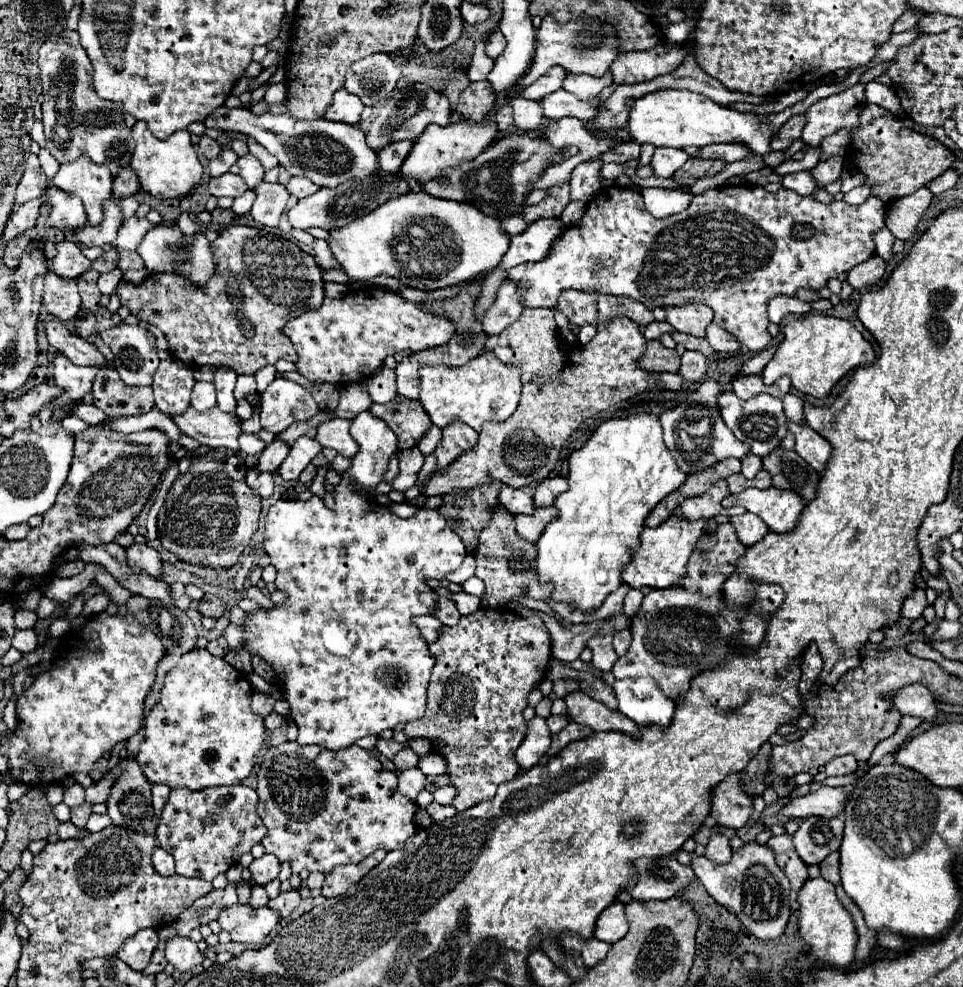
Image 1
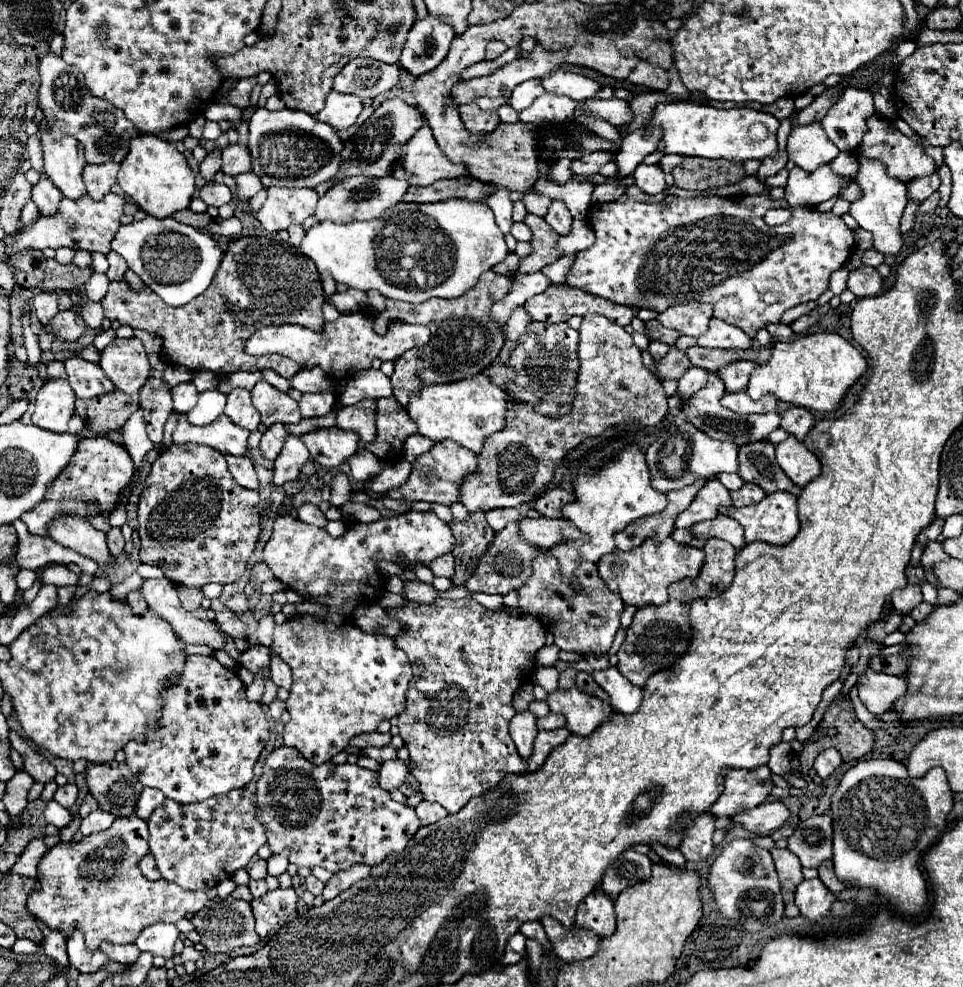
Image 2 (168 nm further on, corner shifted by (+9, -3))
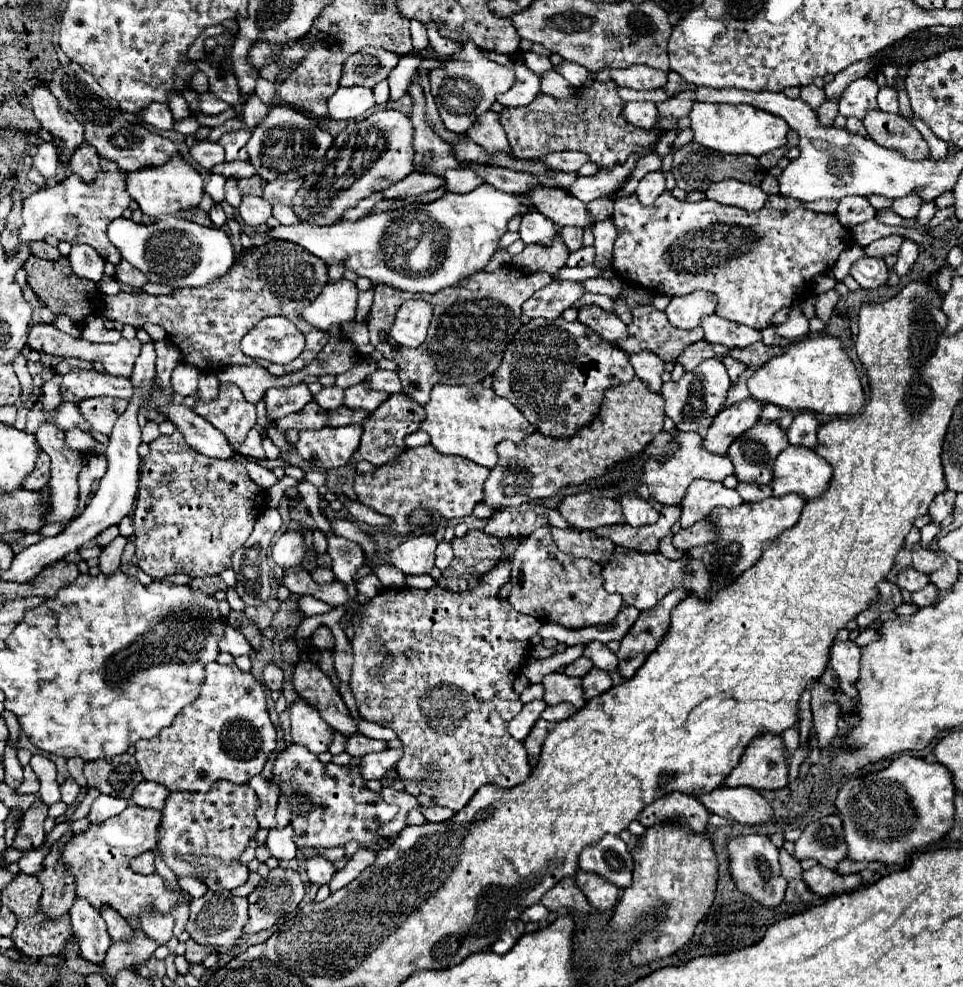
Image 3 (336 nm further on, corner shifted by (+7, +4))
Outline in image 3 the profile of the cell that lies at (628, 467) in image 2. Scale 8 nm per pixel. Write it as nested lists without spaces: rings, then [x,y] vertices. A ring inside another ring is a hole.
[[[622,495],[620,499],[620,505],[622,505],[622,513],[626,517],[626,523],[630,523],[632,527],[644,527],[644,525],[650,525],[650,523],[656,523],[658,521],[658,511],[644,499],[640,499],[638,495]]]

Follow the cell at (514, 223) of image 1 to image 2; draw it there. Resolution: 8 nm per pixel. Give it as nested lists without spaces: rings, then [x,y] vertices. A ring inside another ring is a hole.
[[[514,222],[512,228],[510,228],[510,234],[516,238],[516,240],[524,240],[524,242],[530,242],[532,240],[532,232],[528,230],[528,226],[524,222]]]

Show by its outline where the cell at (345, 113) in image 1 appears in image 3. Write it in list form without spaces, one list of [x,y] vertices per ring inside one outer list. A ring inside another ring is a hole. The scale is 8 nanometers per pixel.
[[[338,87],[338,91],[328,101],[328,117],[330,119],[356,119],[372,107],[376,107],[372,89]]]

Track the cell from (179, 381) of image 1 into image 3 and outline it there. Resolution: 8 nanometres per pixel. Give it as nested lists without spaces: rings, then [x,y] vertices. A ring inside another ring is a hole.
[[[148,421],[146,427],[142,429],[142,443],[152,443],[154,439],[160,437],[160,431],[158,431],[158,425],[154,421]]]

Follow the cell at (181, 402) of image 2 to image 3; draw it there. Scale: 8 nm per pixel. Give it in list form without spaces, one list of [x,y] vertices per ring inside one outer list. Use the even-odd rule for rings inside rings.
[[[180,363],[178,367],[174,367],[172,371],[172,389],[174,393],[180,393],[184,397],[196,393],[198,389],[198,367],[190,365],[190,363]]]

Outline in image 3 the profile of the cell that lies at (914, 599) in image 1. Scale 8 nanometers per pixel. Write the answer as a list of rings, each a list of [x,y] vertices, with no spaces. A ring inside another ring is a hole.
[[[906,569],[906,571],[900,571],[896,575],[896,585],[904,587],[908,591],[918,591],[918,589],[924,589],[928,585],[928,575],[922,575],[916,569]]]

